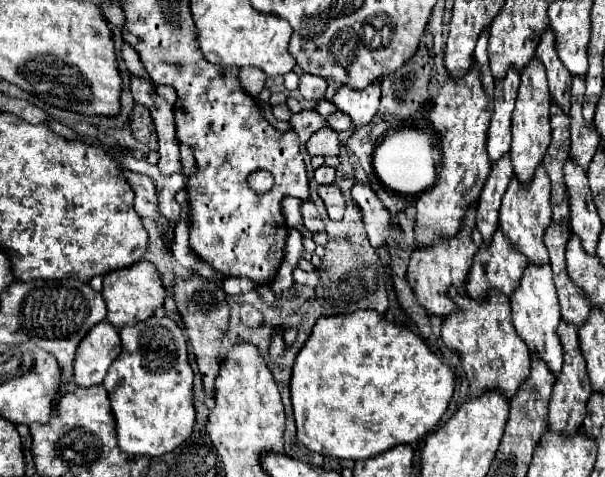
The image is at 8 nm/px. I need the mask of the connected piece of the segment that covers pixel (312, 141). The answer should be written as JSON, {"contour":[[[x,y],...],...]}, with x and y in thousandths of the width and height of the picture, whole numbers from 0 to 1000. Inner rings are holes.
{"contour":[[[531,268],[507,294],[504,310],[514,327],[560,327],[560,310],[564,310],[560,277],[547,268]]]}

